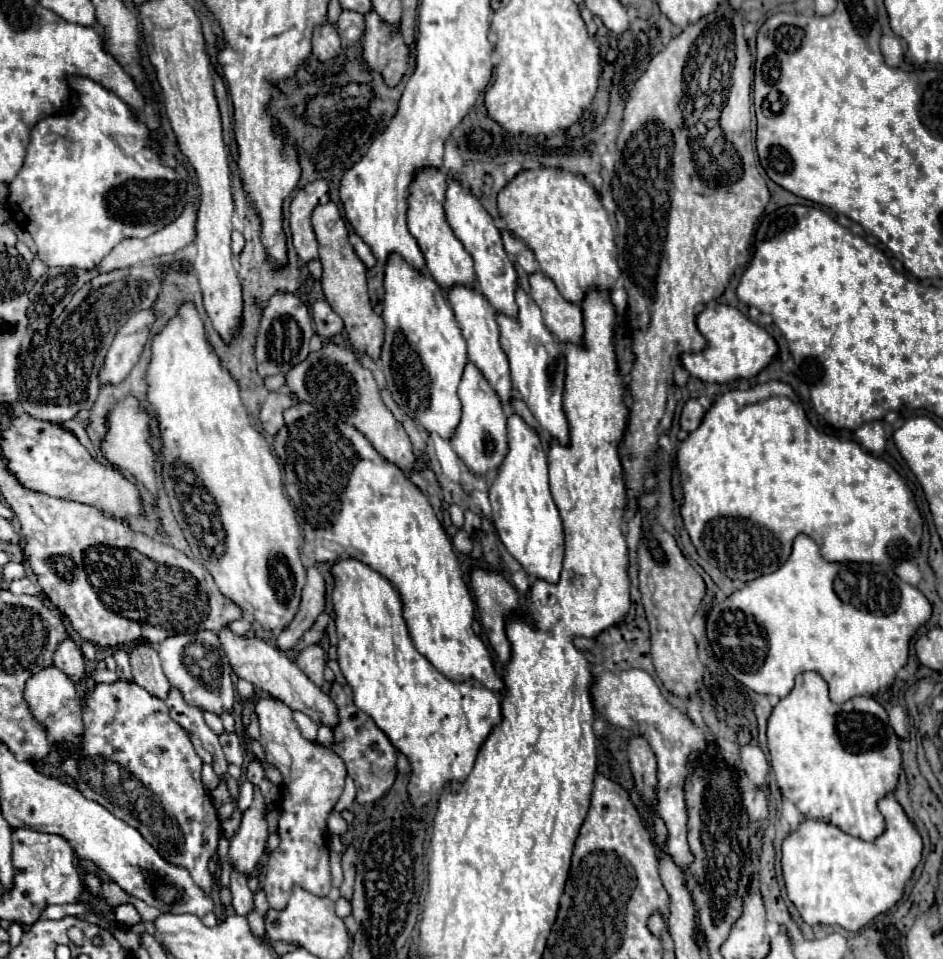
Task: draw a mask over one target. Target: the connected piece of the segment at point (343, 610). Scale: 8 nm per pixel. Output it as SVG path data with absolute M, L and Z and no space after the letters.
M339 559L331 567L331 575L331 603L339 639L339 667L353 691L355 705L365 711L375 721L375 725L391 739L391 743L411 761L413 773L409 779L409 797L417 807L423 807L437 793L441 793L447 783L457 789L473 769L481 743L489 735L491 727L501 721L501 701L475 679L453 681L445 677L415 649L407 631L407 623L403 619L401 595L387 577L357 559Z

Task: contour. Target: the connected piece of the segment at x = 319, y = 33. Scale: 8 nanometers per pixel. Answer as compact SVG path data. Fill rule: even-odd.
M325 21L313 29L313 53L321 61L331 61L341 51L341 39L337 33L337 25Z

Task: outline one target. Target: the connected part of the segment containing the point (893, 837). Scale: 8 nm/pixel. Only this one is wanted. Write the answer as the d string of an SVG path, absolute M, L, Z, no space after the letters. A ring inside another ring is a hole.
M891 795L883 797L877 805L881 815L885 817L887 829L875 841L867 843L863 839L855 839L843 833L839 827L825 823L821 819L805 819L785 837L781 847L783 881L787 887L787 897L791 899L791 903L795 905L795 909L799 911L801 919L807 925L825 923L825 925L841 925L847 931L859 931L875 915L885 913L901 899L905 883L911 879L917 863L921 861L923 841L913 823L907 819L905 811Z

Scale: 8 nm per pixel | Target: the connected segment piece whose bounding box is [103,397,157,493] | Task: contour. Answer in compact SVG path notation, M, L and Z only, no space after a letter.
M127 397L119 401L109 415L109 431L103 441L103 455L119 469L131 473L139 483L143 483L151 493L155 493L155 471L153 471L153 451L149 447L149 431L147 431L147 413L139 409L137 399Z

